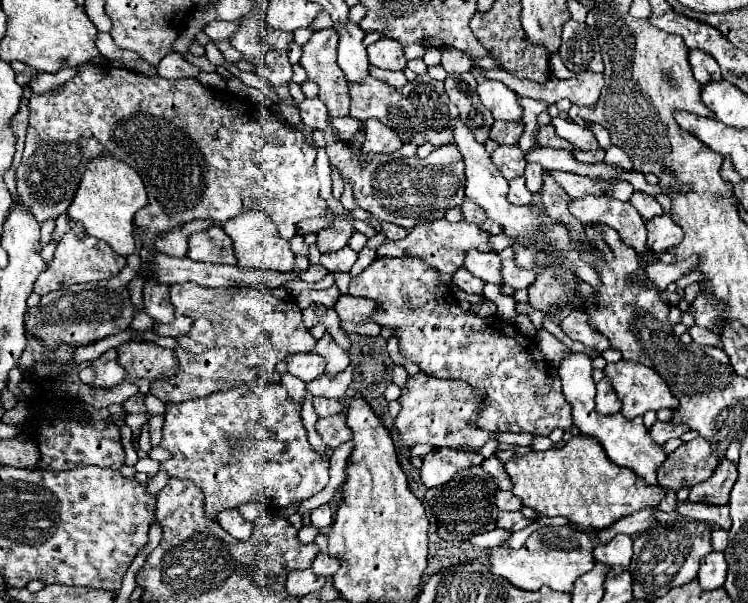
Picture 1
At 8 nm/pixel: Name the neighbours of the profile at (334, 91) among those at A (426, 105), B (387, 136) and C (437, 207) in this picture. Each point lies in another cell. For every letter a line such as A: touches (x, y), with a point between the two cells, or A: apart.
A: touches (350, 98)
B: apart
C: touches (325, 105)

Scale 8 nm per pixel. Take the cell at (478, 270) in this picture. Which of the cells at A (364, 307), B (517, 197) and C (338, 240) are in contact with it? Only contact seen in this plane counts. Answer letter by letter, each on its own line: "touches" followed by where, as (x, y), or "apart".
A: apart
B: apart
C: apart

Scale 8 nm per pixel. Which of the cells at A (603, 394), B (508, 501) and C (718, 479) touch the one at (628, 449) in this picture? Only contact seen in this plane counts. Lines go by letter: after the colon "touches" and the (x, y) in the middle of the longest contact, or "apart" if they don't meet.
A: touches (595, 408)
B: apart
C: apart

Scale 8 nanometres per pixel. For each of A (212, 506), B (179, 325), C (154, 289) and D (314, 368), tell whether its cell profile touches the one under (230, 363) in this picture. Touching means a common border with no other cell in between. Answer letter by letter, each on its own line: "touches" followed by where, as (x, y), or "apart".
A: touches (222, 389)
B: touches (190, 318)
C: touches (170, 299)
D: touches (297, 352)

